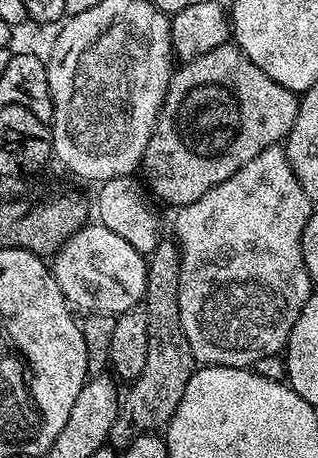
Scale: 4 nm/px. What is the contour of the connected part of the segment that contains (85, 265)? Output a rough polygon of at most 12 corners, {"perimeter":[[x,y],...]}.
{"perimeter":[[105,225],[80,228],[50,268],[69,306],[125,313],[148,262]]}

